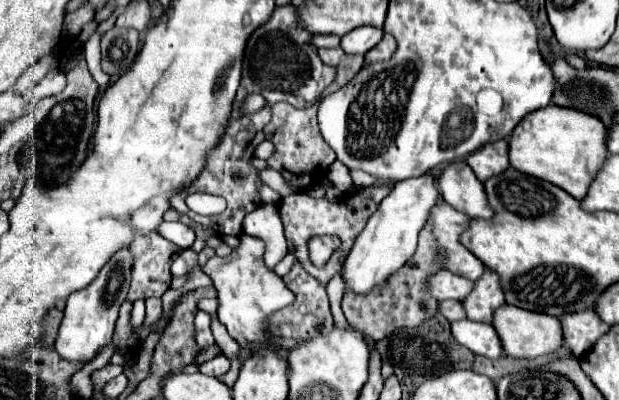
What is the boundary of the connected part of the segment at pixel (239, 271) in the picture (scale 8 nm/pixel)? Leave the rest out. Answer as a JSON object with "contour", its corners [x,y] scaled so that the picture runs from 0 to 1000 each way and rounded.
{"contour":[[[389,585],[389,615],[376,625],[373,640],[354,645],[344,640],[325,675],[344,700],[351,720],[351,745],[354,745],[354,805],[367,820],[370,840],[389,860],[389,870],[405,875],[405,885],[428,880],[428,875],[444,875],[454,885],[454,895],[464,905],[467,875],[444,865],[441,850],[444,840],[435,830],[435,790],[467,760],[473,760],[477,735],[457,710],[457,700],[438,680],[425,660],[425,630],[428,630],[428,605],[418,595]]]}

